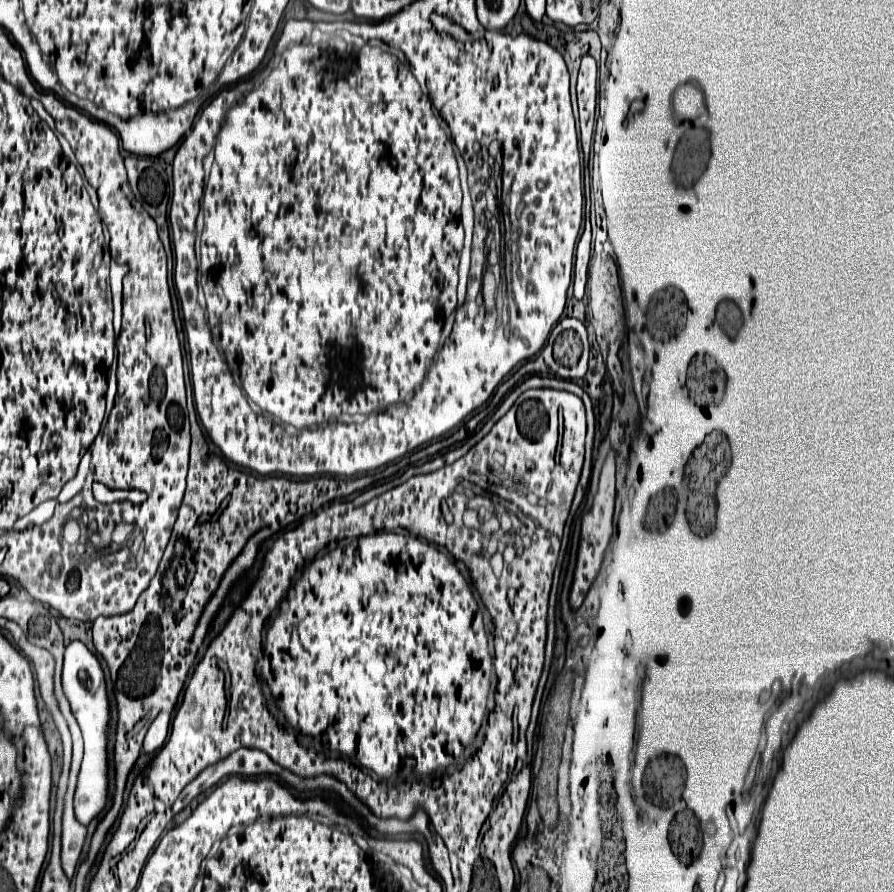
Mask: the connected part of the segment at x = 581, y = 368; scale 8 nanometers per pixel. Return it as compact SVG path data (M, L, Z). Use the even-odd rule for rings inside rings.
M588 351L580 355L580 361L578 361L576 367L568 367L568 369L564 367L564 369L560 369L560 373L562 373L564 379L580 379L580 377L586 375L586 371L588 371Z

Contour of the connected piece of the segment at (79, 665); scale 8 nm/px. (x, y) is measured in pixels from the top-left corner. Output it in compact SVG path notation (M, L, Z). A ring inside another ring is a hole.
M72 641L64 651L62 667L62 691L70 703L72 715L76 717L84 735L84 759L78 773L78 783L74 791L74 815L82 825L88 825L92 817L100 815L106 805L106 733L108 733L108 693L104 683L104 673L100 661L82 641Z

